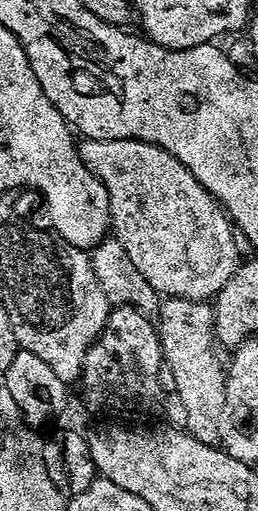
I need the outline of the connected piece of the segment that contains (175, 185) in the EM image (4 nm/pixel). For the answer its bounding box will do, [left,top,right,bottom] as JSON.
[78,138,238,301]

